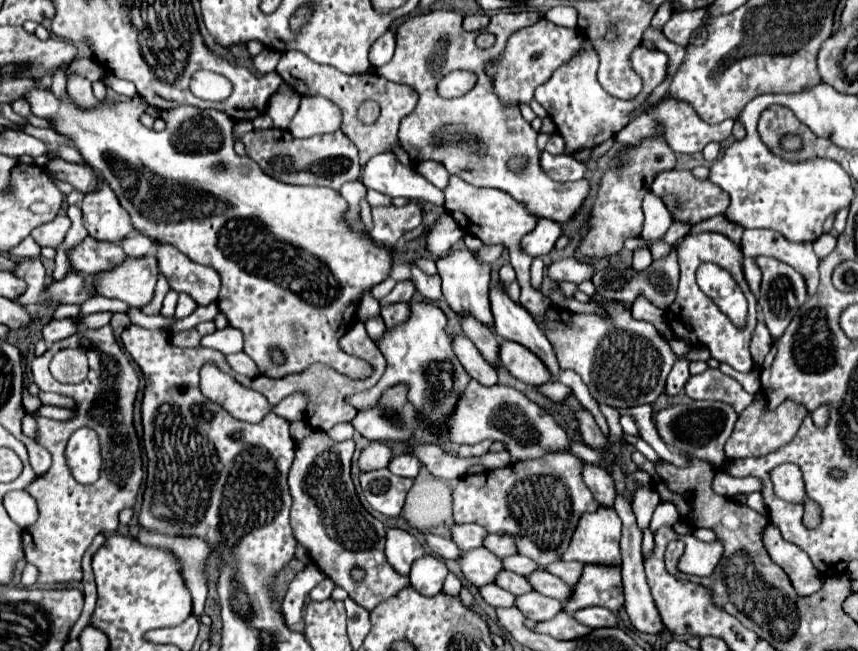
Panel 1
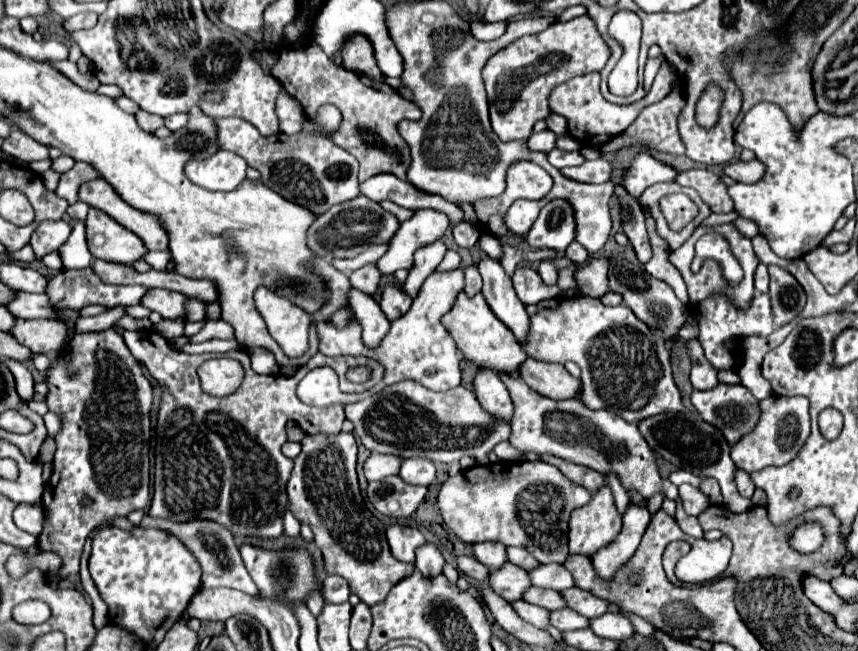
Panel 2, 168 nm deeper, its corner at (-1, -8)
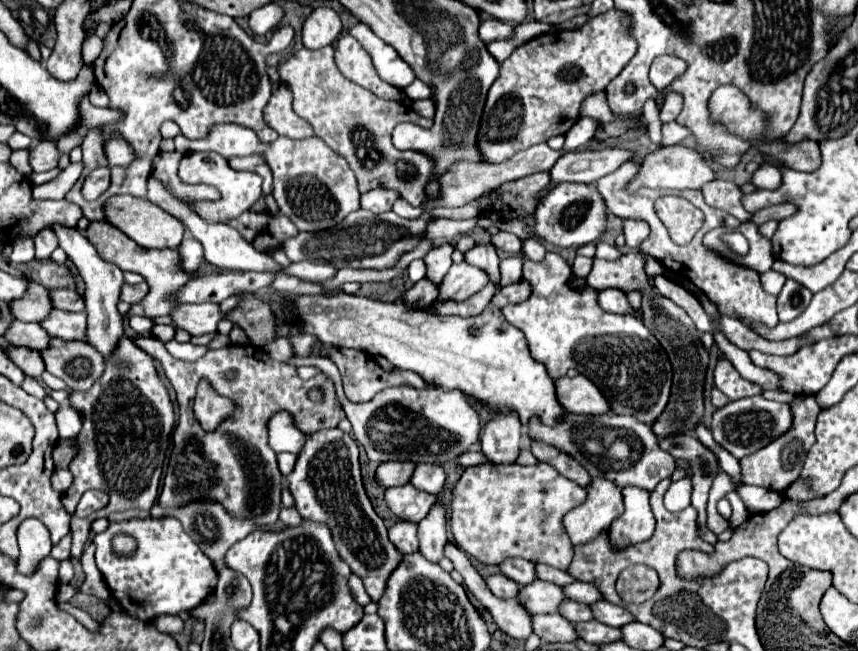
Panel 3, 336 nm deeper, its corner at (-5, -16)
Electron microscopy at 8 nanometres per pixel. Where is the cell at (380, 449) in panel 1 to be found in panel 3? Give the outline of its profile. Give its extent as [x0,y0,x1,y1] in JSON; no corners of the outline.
[376,462,414,488]

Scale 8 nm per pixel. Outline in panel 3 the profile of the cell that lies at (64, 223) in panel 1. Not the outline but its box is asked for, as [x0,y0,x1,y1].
[34,228,60,260]

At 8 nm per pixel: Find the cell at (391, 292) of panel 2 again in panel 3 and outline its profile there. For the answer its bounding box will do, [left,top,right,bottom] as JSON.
[400,278,438,308]

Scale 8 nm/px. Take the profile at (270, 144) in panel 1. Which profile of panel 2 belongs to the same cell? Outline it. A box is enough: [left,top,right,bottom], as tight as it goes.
[218,118,358,216]

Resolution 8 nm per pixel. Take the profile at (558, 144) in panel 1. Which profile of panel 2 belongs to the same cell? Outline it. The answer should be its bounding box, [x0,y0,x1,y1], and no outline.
[548,150,586,168]

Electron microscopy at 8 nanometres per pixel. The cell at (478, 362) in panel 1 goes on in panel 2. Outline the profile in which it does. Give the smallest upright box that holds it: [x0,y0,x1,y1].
[474,370,514,424]

